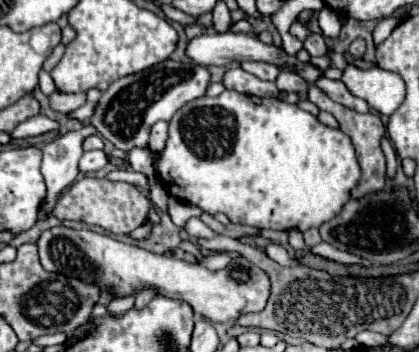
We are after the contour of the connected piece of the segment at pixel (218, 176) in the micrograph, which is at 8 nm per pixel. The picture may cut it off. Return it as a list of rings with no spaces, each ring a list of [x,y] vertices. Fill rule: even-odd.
[[[224,90],[220,96],[210,98],[210,96],[202,96],[196,98],[188,104],[184,104],[168,122],[168,140],[164,150],[158,154],[158,174],[162,180],[162,186],[166,188],[166,192],[182,202],[194,204],[200,210],[208,212],[210,216],[222,212],[226,214],[234,224],[248,224],[254,228],[272,228],[272,230],[300,230],[306,232],[308,228],[318,228],[322,222],[332,220],[332,216],[336,216],[336,212],[340,212],[340,208],[350,200],[350,190],[358,184],[360,178],[360,166],[356,162],[356,154],[354,154],[354,146],[350,142],[350,138],[342,132],[342,130],[332,130],[324,124],[320,124],[320,120],[308,112],[304,112],[302,108],[298,108],[296,104],[288,104],[280,98],[256,98],[256,96],[246,96],[240,92],[232,92],[232,90]]]

